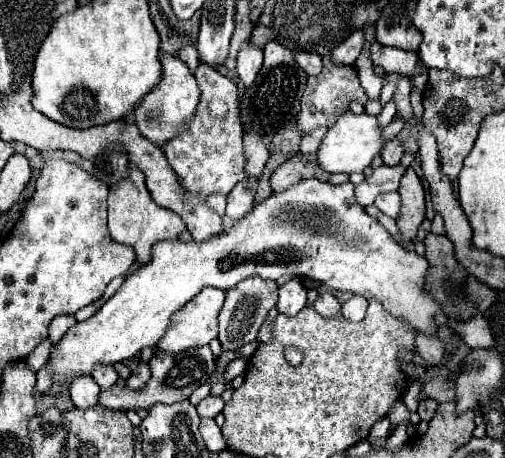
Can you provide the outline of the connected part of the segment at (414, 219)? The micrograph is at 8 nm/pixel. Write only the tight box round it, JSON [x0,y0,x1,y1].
[397,167,425,241]

